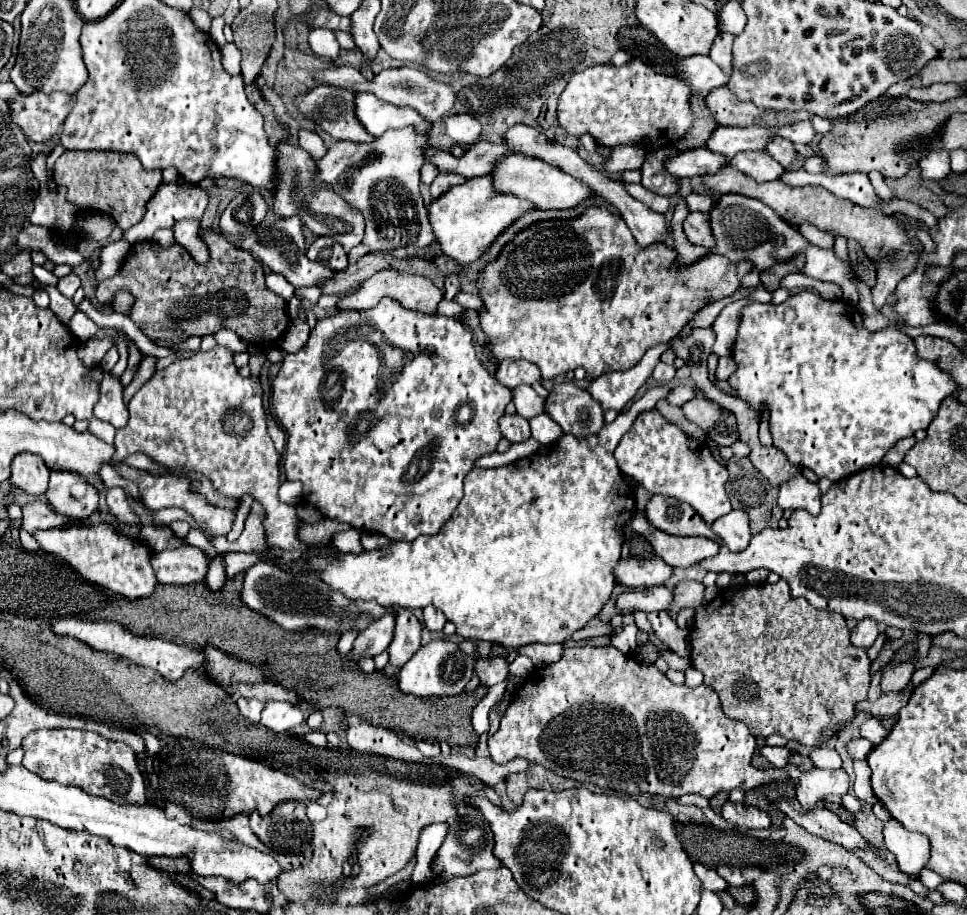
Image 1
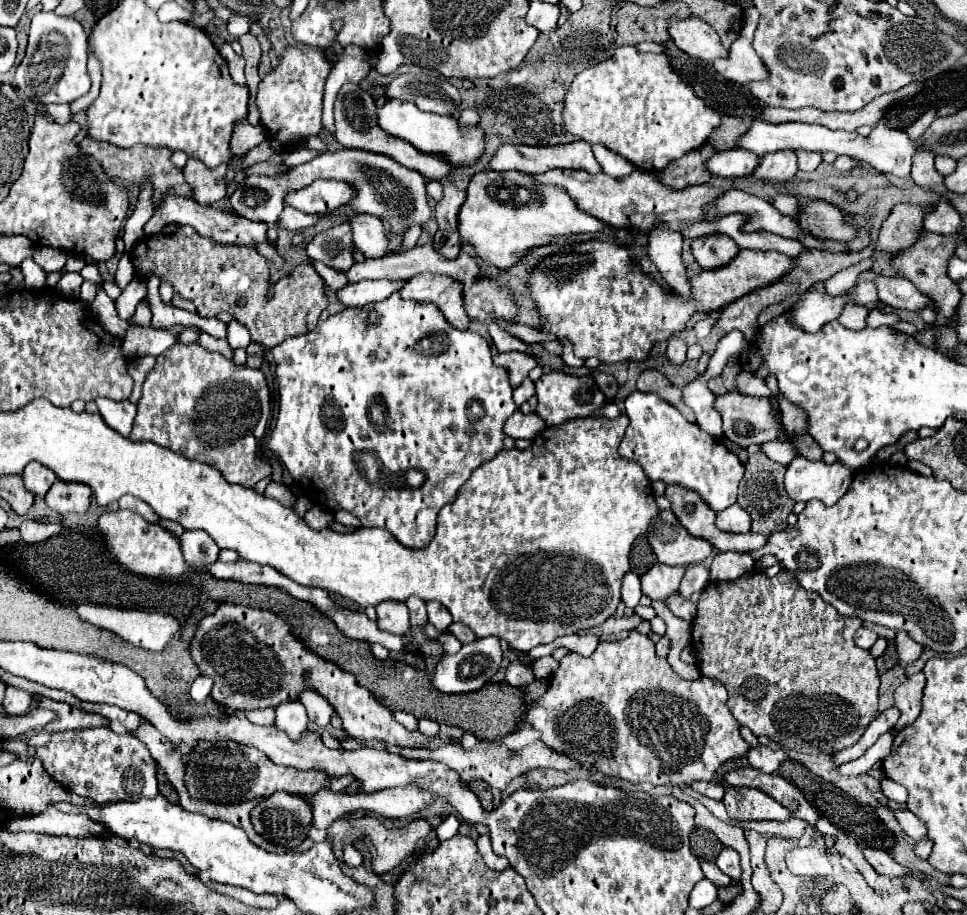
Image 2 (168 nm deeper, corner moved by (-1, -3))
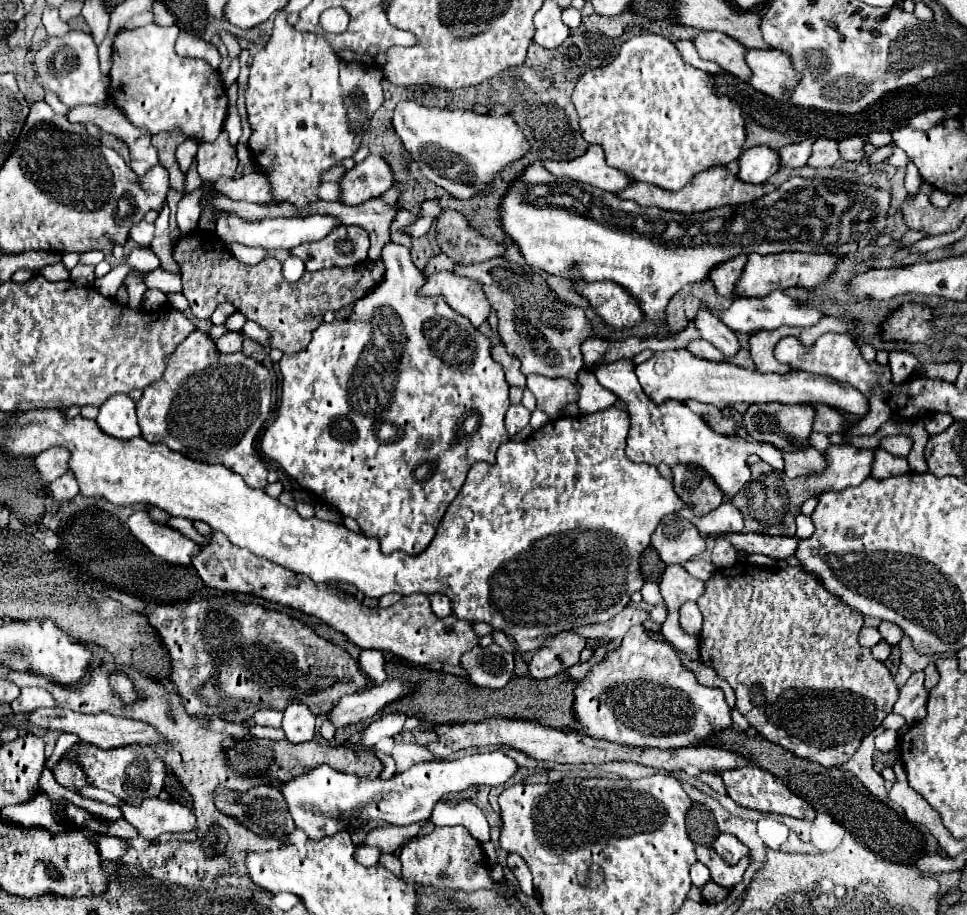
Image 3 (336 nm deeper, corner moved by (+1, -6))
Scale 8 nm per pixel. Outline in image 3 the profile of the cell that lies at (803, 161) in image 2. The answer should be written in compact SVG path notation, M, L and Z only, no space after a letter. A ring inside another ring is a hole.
M818 138L812 146L812 156L808 158L810 168L826 168L834 166L834 162L840 158L838 154L838 144L834 140Z

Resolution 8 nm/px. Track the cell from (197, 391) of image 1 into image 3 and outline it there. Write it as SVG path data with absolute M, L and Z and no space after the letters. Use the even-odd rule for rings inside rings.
M194 330L178 348L176 348L176 354L170 354L166 358L166 370L162 374L160 380L152 382L150 386L144 388L144 394L142 398L136 402L136 412L138 412L138 424L140 424L140 430L142 430L142 438L146 438L148 442L154 442L154 444L166 444L170 450L176 450L176 452L182 452L186 454L188 458L192 460L198 460L198 462L206 462L206 464L224 464L228 470L240 474L244 478L244 482L250 486L250 488L266 488L266 476L268 476L268 468L262 460L262 454L260 454L260 438L262 438L262 432L264 432L264 424L270 416L270 406L272 406L272 378L270 378L270 372L256 360L244 356L244 354L222 354L214 340L210 336L206 336L202 330Z

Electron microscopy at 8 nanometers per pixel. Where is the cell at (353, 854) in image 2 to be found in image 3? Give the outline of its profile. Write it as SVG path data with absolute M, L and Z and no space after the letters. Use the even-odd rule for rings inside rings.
M356 846L356 860L362 866L374 866L380 858L380 850L378 848L370 848L370 846Z

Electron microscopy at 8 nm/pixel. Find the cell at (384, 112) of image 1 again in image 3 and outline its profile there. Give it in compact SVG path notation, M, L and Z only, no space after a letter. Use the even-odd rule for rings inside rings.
M402 100L396 104L392 124L422 176L448 190L454 198L472 198L482 192L492 174L526 154L530 148L510 116L478 116L472 110L442 110L422 106L414 100Z

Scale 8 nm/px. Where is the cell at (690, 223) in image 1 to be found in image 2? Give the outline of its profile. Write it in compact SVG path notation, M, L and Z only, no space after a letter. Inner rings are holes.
M722 233L700 237L692 243L692 253L700 267L706 271L714 271L716 267L728 265L738 255L738 251L740 247L734 243L734 239Z

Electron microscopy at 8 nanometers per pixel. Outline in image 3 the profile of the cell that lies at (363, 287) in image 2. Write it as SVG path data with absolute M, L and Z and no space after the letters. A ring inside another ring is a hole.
M438 254L438 256L434 256L428 264L426 264L426 268L422 270L424 272L424 276L428 278L434 272L440 272L440 270L450 270L452 266L456 266L452 260L448 260L448 256L446 254Z

